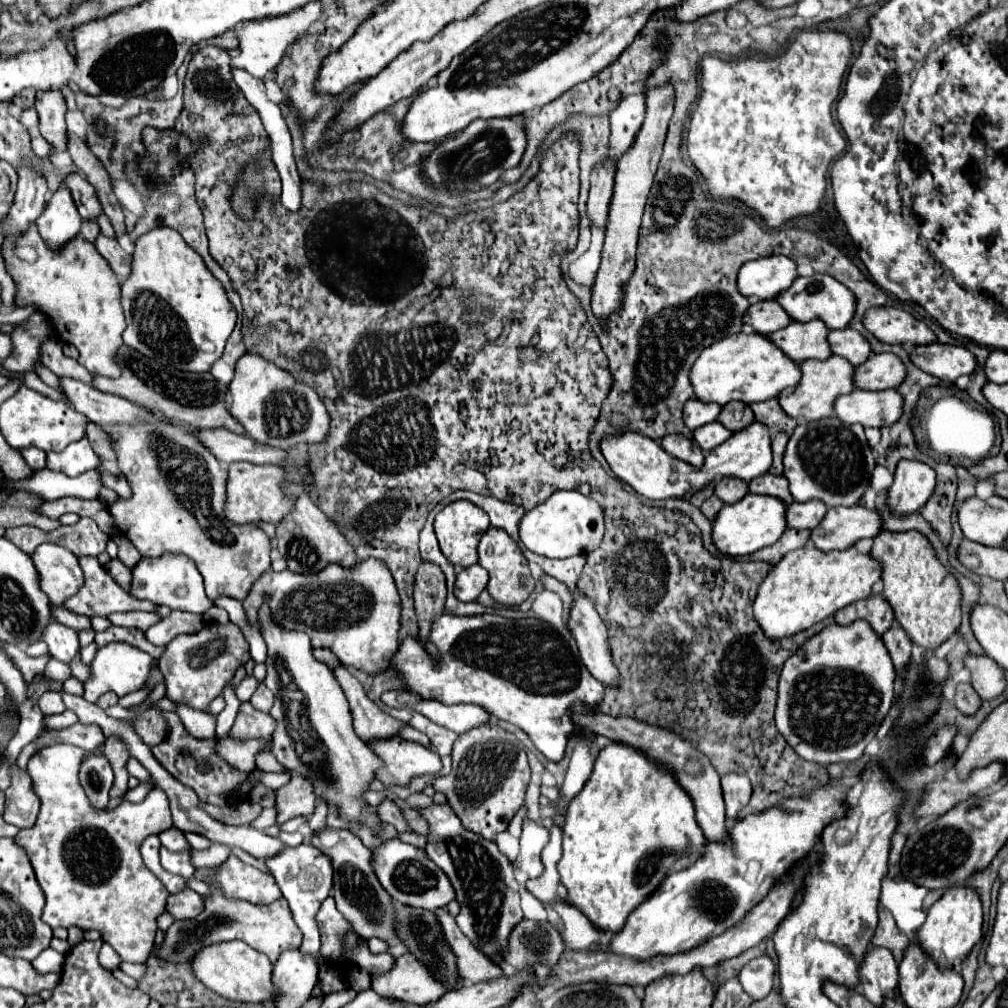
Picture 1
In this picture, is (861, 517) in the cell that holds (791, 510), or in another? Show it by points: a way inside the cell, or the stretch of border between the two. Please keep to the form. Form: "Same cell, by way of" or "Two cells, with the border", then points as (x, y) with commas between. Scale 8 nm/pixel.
Two cells, with the border (811, 530), (815, 529), (822, 522), (822, 519), (824, 519), (824, 517), (826, 516), (827, 508)

